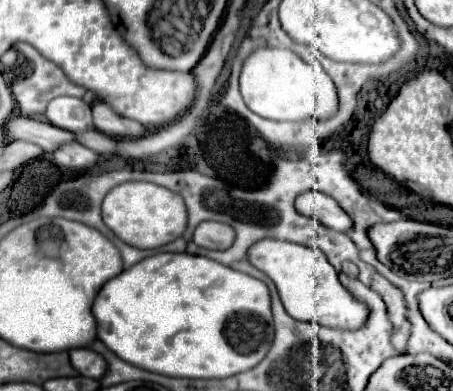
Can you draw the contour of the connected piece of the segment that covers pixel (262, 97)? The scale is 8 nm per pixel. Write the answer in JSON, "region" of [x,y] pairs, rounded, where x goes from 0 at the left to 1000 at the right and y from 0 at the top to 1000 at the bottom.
{"region":[[[574,120],[539,151],[530,182],[530,238],[552,284],[605,309],[667,309],[680,299],[724,304],[746,274],[733,202],[627,120]]]}

